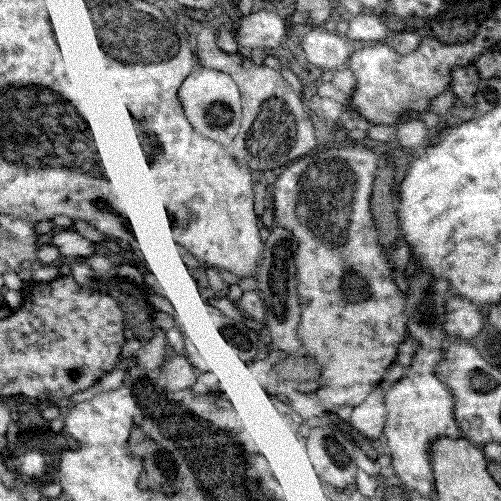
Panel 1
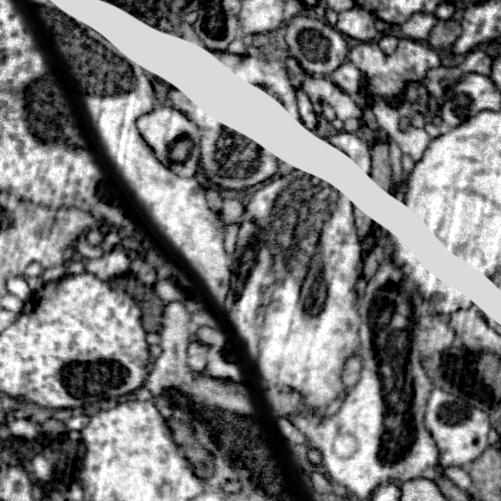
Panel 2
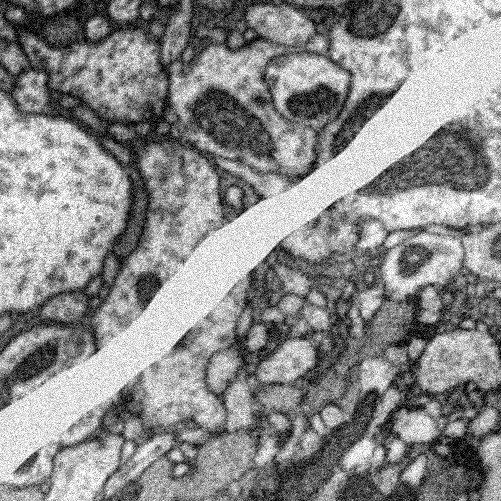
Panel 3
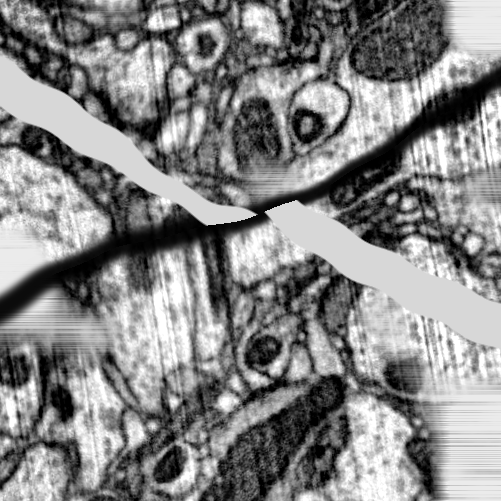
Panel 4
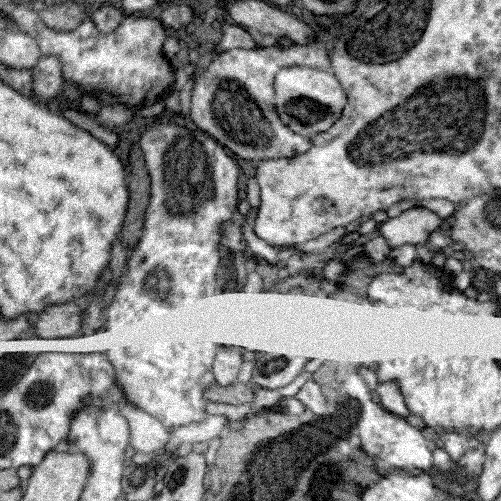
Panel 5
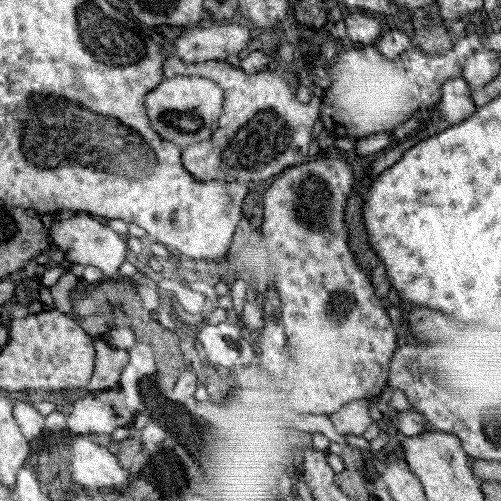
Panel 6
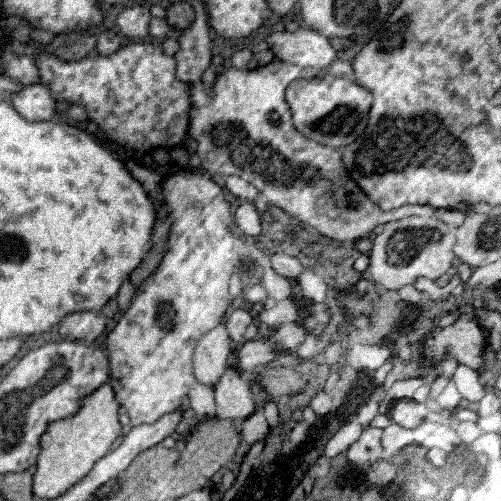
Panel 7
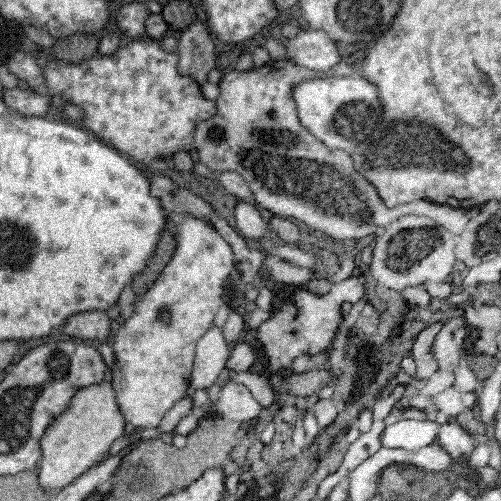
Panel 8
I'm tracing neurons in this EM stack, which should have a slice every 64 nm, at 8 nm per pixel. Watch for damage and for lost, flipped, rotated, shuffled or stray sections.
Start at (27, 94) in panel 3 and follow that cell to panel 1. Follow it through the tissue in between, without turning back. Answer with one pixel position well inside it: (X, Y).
(464, 78)

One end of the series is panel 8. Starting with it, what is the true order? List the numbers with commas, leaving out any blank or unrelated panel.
8, 7, 3, 6, 5, 1, 4, 2

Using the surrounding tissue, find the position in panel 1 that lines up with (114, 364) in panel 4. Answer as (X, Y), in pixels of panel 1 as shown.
(386, 364)

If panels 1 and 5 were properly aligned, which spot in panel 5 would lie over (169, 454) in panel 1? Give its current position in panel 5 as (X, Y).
(318, 465)

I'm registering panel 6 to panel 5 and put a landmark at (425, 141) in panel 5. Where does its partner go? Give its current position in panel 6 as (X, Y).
(75, 151)

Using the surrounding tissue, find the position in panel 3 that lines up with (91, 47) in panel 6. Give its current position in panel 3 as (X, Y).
(391, 23)

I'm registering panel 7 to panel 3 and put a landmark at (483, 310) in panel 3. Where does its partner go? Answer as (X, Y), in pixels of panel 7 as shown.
(473, 297)

